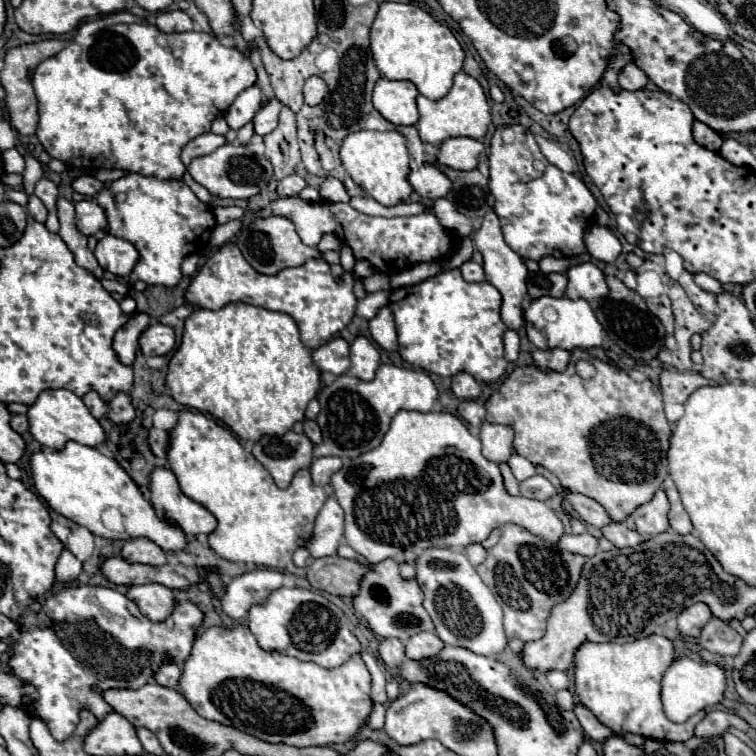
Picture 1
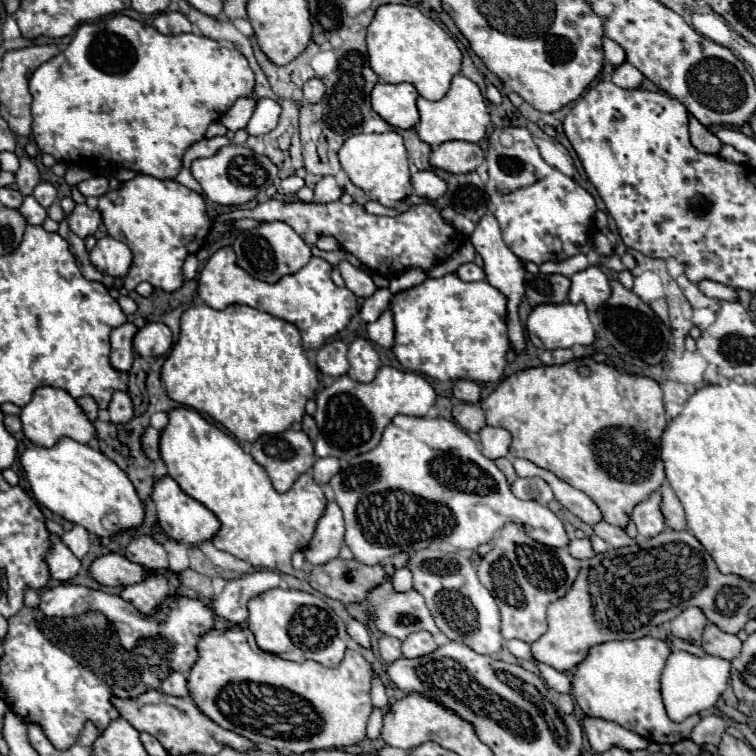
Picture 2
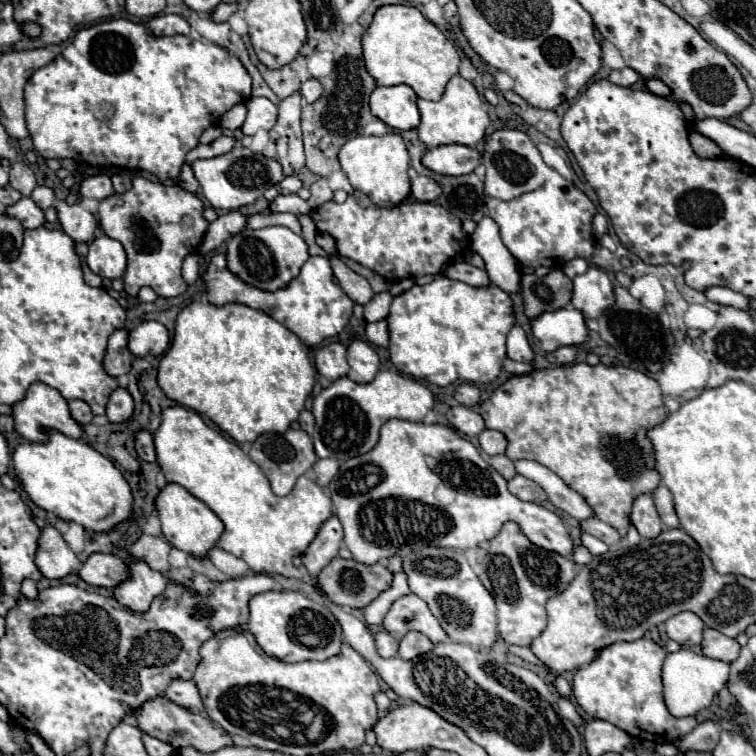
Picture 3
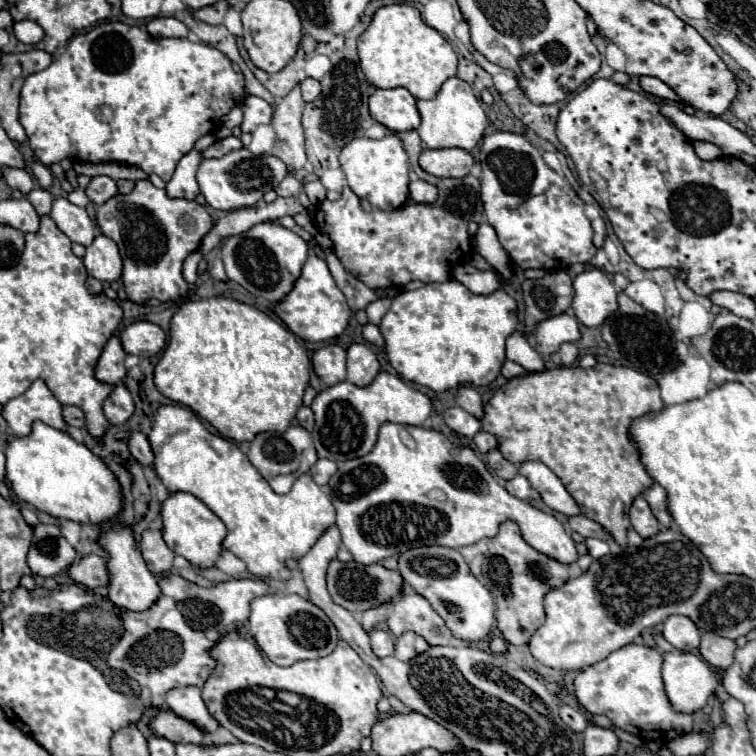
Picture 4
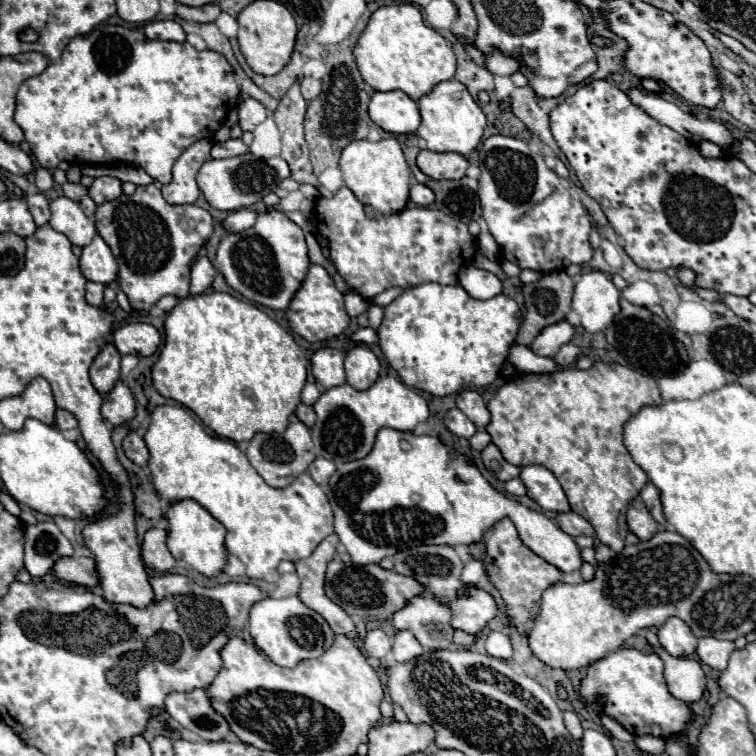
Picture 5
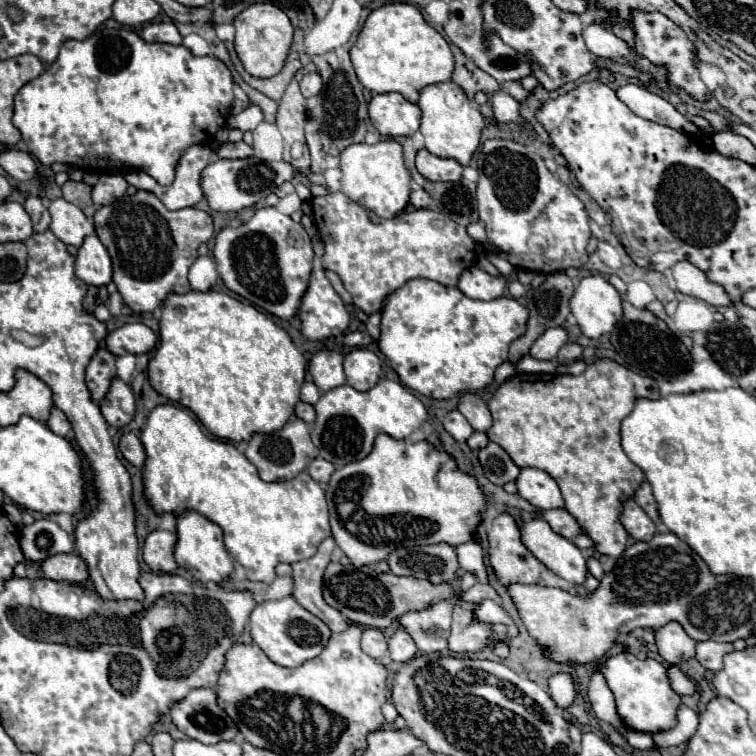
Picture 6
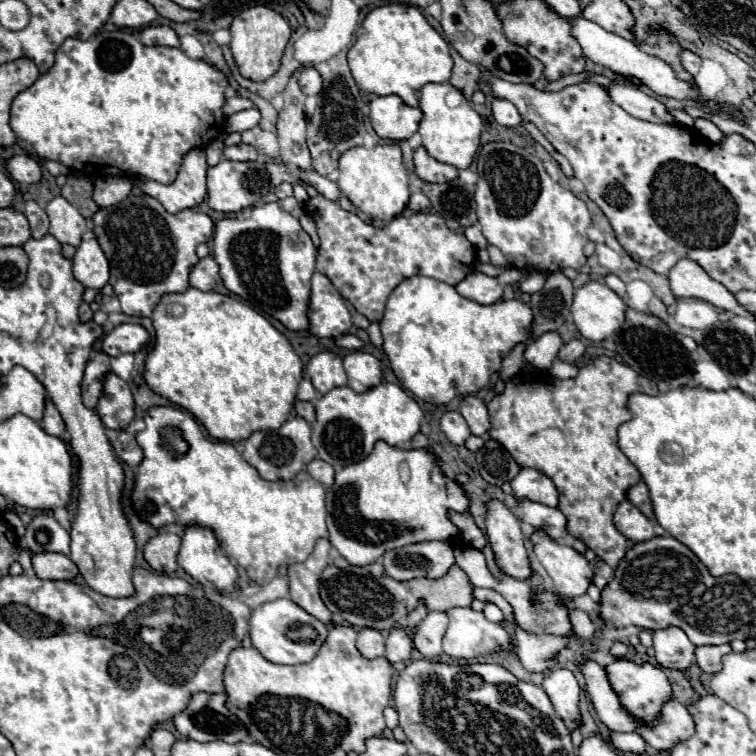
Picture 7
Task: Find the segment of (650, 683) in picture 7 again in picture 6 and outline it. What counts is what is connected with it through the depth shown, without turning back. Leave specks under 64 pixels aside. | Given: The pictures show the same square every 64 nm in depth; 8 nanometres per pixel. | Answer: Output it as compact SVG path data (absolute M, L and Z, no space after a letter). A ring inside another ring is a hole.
M620 652L608 656L598 666L598 672L606 678L606 684L616 698L616 712L624 720L624 726L628 730L654 734L676 726L676 708L682 706L682 700L678 694L672 692L666 668L658 660L654 658L640 660L630 652Z

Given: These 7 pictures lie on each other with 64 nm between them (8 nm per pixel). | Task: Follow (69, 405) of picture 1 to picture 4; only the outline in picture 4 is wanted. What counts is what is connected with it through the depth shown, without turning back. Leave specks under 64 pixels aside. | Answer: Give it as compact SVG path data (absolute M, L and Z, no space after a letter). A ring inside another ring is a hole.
M44 380L32 382L32 386L24 394L4 404L2 416L8 420L8 426L16 436L28 436L36 420L56 430L68 432L68 424L64 424L62 416L62 404L56 400L50 388L46 388Z

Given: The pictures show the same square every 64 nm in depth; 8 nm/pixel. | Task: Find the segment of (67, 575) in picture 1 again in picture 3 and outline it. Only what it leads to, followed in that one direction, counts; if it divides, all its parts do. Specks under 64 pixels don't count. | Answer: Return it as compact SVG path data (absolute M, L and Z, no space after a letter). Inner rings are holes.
M46 526L38 542L36 564L46 578L66 578L76 572L82 562L64 542L62 534L54 526Z

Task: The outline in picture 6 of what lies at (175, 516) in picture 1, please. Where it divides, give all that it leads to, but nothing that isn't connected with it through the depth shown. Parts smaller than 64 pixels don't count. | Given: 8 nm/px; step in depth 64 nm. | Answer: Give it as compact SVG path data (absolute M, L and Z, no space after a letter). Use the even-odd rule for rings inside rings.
M184 510L176 516L176 544L174 544L176 562L186 568L200 582L222 582L232 572L232 558L224 548L224 532L218 524L210 522L196 510Z

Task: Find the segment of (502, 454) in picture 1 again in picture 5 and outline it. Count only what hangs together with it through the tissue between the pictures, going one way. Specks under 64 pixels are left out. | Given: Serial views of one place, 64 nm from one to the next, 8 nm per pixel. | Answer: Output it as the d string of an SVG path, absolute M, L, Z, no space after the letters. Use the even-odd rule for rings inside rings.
M480 428L480 430L470 438L470 446L472 446L474 450L484 450L490 442L492 442L492 438L488 436L488 432L486 432L484 428Z

